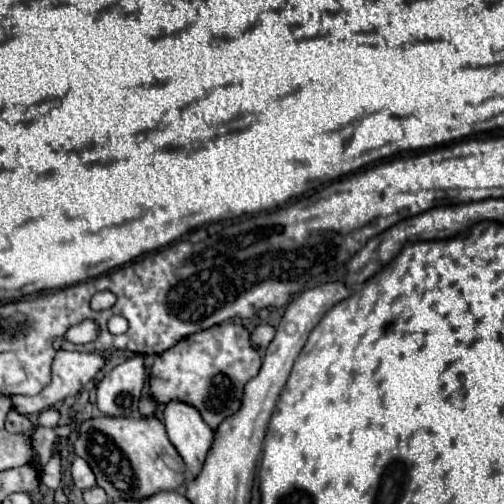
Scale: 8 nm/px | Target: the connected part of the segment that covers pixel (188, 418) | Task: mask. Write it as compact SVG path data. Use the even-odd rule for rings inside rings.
M169 402L165 406L165 428L171 444L183 458L189 476L197 474L205 464L209 446L213 446L213 430L201 420L193 406L183 402Z

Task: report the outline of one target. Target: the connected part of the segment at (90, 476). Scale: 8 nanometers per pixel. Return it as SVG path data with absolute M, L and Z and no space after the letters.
M75 458L75 460L73 460L71 474L73 474L73 484L75 484L79 490L87 490L87 488L97 486L95 474L93 474L93 470L89 468L89 464L87 464L83 458Z

